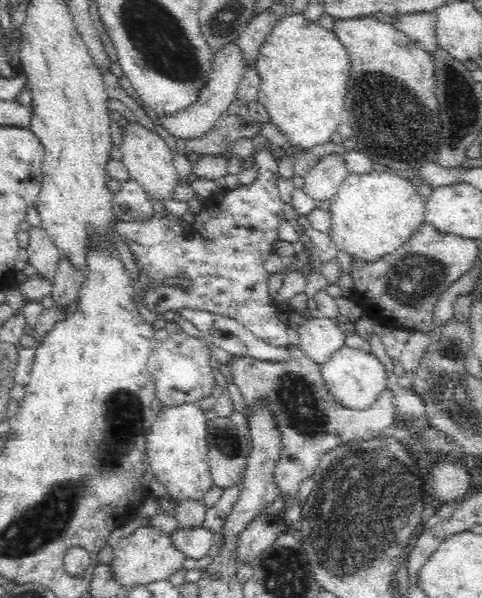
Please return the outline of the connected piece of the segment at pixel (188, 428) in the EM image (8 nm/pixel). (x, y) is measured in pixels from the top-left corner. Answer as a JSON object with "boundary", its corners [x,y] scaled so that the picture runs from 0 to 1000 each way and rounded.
{"boundary":[[[378,672],[336,677],[313,711],[303,734],[307,771],[324,801],[344,813],[361,833],[419,836],[442,811],[429,776],[432,704],[409,672]]]}

